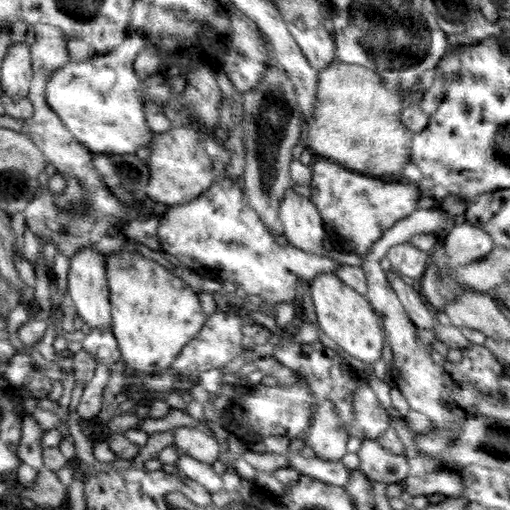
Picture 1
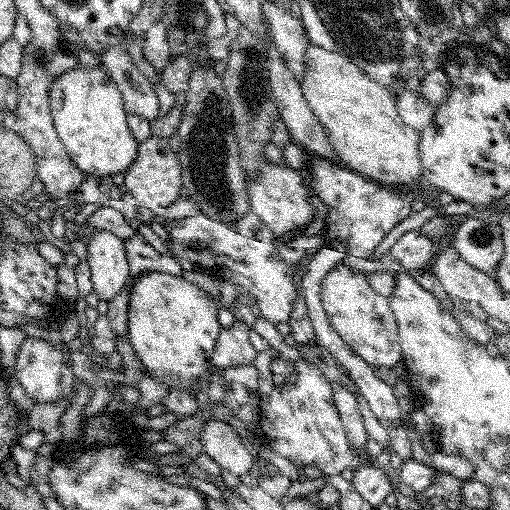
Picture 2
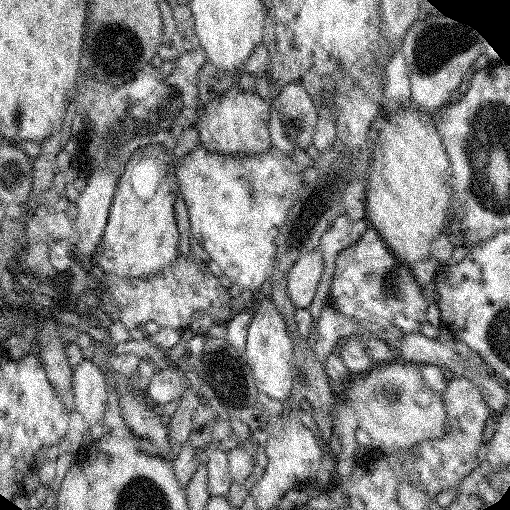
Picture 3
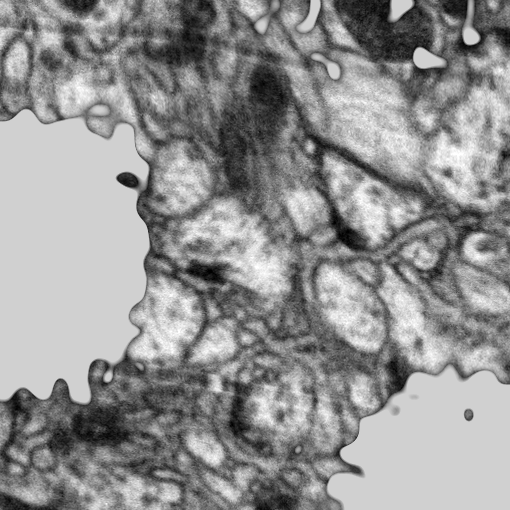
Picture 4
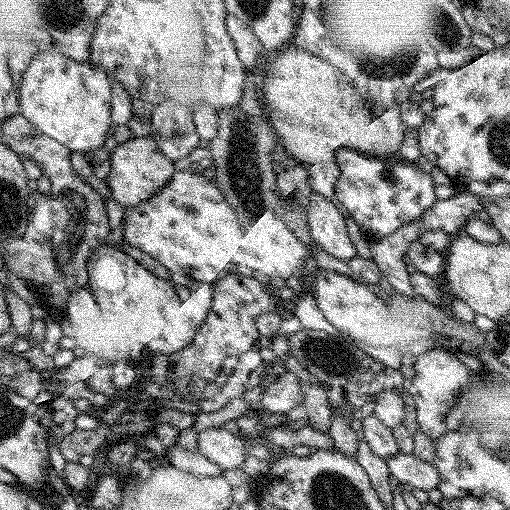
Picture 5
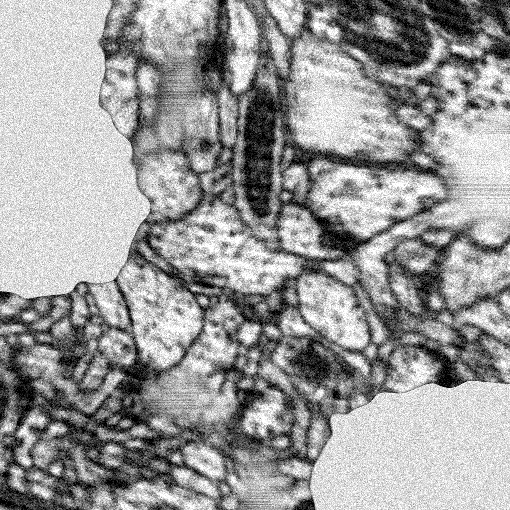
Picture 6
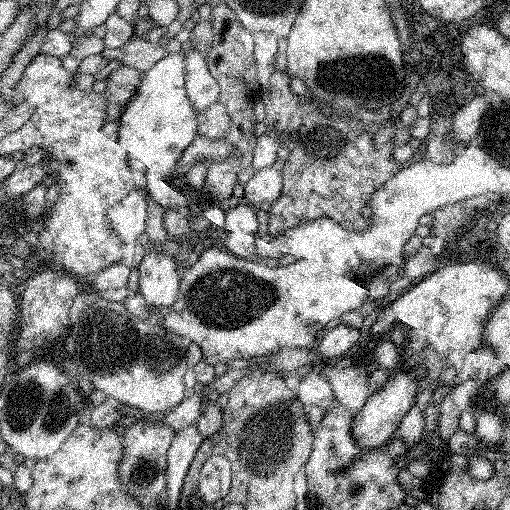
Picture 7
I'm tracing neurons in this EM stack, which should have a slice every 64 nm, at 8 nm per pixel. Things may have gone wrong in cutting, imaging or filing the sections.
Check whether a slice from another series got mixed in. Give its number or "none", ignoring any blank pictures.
7

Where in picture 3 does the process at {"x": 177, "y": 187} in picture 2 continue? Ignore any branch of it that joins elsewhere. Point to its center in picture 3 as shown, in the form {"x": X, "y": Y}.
{"x": 235, "y": 122}

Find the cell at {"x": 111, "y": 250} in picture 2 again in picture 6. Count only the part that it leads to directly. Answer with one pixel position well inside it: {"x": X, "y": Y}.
{"x": 112, "y": 306}

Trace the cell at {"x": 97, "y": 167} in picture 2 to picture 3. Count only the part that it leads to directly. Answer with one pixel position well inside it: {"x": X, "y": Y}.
{"x": 229, "y": 19}

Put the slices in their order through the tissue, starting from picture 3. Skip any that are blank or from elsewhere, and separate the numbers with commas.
3, 5, 6, 1, 4, 2

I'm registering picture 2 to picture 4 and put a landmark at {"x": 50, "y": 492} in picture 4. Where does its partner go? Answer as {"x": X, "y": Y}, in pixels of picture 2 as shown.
{"x": 50, "y": 506}

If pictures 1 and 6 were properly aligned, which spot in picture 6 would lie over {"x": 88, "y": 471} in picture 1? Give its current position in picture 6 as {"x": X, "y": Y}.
{"x": 79, "y": 471}

